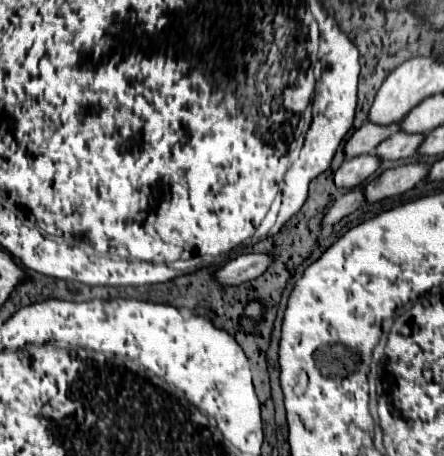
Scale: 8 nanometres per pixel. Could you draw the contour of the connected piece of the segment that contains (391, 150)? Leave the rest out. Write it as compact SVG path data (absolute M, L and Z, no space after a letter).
M397 132L393 136L389 136L385 142L381 142L377 146L377 156L381 156L381 160L399 160L399 158L409 158L415 156L419 146L423 144L423 140L427 138L427 134L409 134L409 132Z

